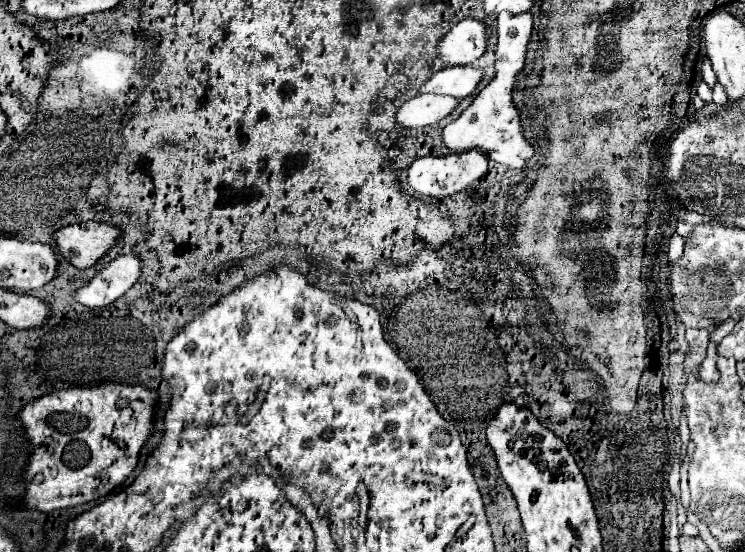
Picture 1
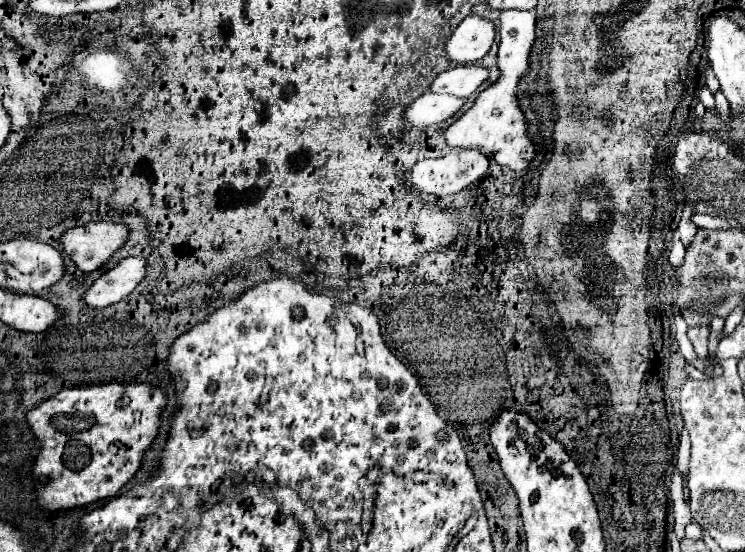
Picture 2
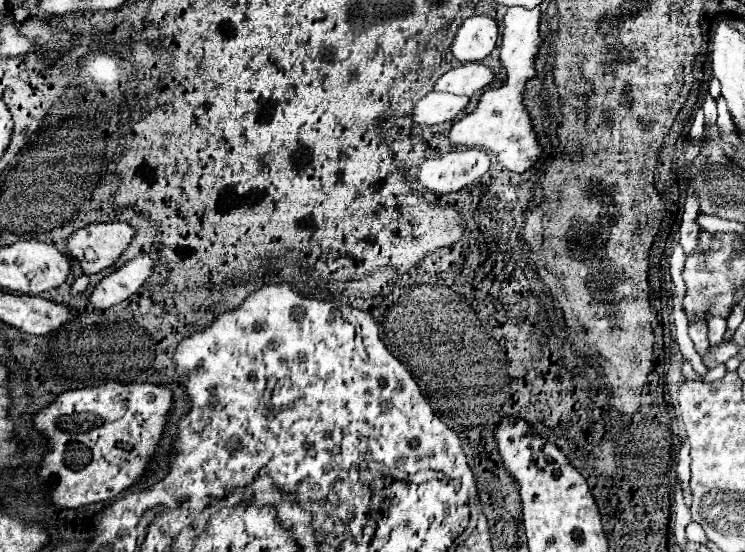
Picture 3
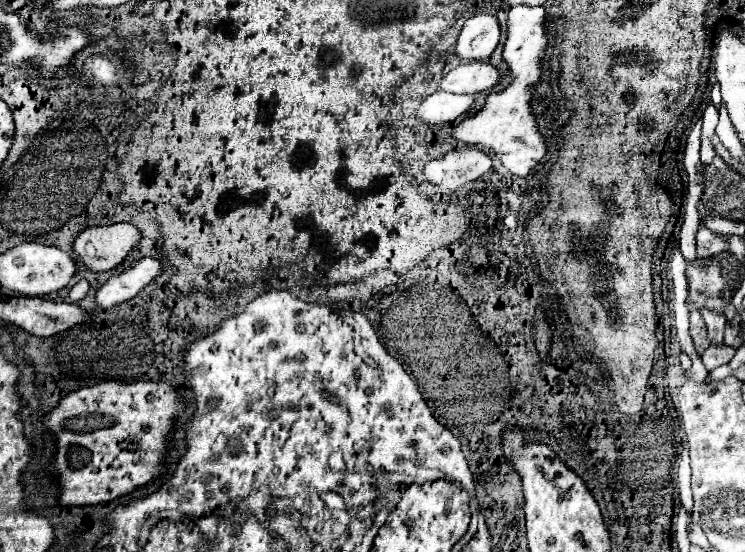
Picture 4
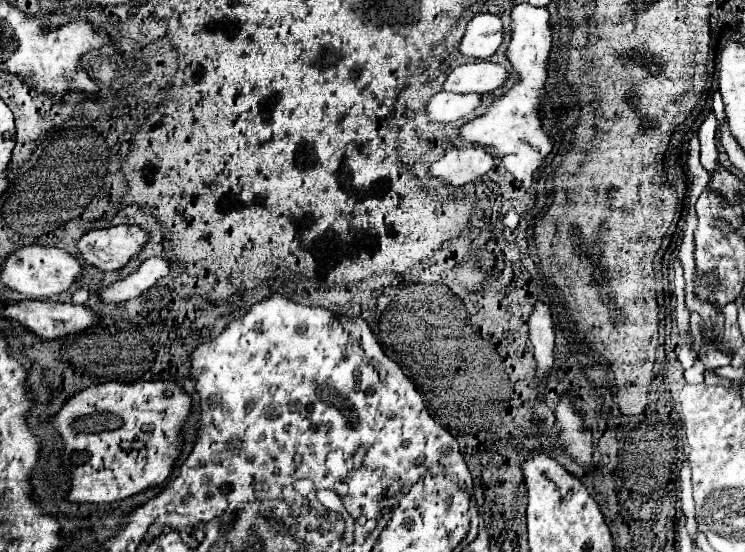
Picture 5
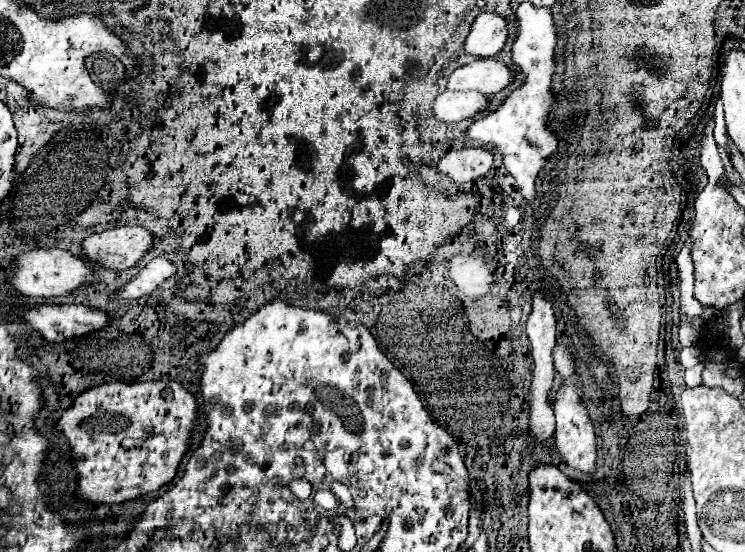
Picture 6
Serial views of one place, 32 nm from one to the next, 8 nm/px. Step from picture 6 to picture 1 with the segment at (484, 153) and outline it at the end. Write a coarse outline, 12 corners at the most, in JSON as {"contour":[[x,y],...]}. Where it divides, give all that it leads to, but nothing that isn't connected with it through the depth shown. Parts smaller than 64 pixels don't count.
{"contour":[[478,150],[416,158],[408,186],[444,198],[482,178]]}

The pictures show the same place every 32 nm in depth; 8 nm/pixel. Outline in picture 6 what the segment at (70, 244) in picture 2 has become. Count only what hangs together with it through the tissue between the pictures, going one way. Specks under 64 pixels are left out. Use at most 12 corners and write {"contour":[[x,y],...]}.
{"contour":[[142,226],[94,232],[86,260],[110,270],[134,266],[150,246]]}

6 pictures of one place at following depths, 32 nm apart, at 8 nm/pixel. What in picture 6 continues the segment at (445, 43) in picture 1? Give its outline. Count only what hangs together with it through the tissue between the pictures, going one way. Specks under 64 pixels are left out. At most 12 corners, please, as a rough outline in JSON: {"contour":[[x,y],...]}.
{"contour":[[480,14],[464,40],[464,52],[494,56],[506,42],[506,22]]}

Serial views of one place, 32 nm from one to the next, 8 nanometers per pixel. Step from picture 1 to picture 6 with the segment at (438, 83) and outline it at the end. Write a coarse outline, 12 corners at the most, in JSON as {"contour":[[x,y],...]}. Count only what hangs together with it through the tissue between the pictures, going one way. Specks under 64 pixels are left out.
{"contour":[[482,58],[456,68],[446,90],[496,94],[514,74]]}

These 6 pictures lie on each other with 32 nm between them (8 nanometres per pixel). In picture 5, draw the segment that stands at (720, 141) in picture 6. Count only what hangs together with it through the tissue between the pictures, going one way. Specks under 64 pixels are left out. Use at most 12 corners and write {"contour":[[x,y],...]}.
{"contour":[[718,90],[711,94],[712,108],[718,120],[715,137],[720,139],[718,128],[722,124],[724,104]]}

